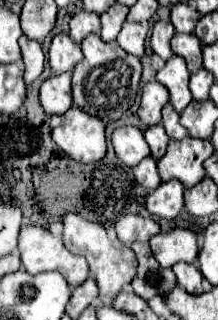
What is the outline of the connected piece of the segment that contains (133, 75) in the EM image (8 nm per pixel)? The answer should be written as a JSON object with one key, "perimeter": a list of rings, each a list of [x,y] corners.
{"perimeter":[[[92,33],[82,41],[84,59],[74,67],[72,75],[72,95],[74,103],[84,107],[84,111],[98,115],[106,123],[118,121],[136,101],[142,65],[140,59],[126,53],[116,41],[106,43],[100,35]]]}

